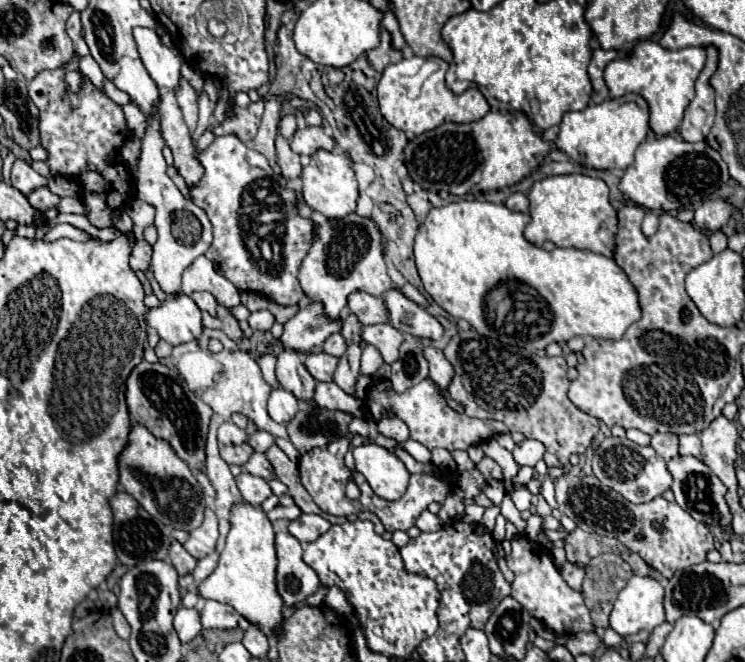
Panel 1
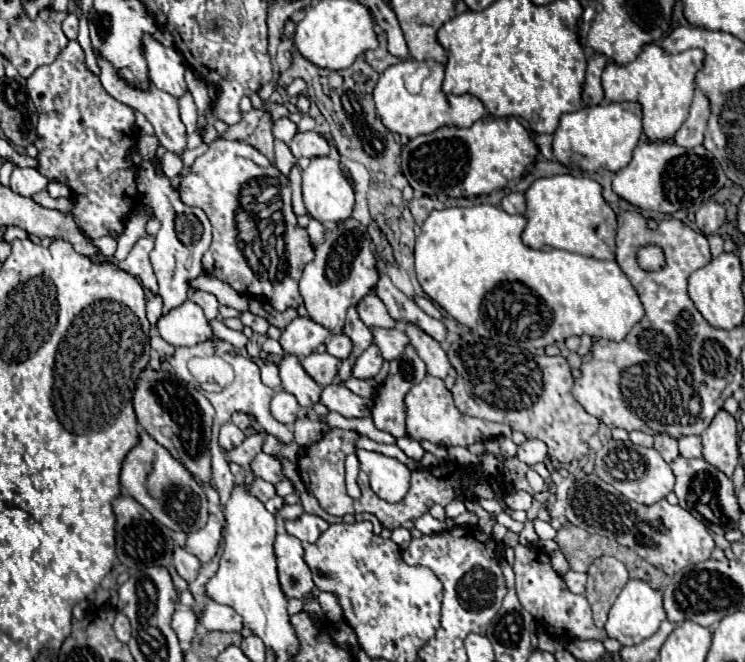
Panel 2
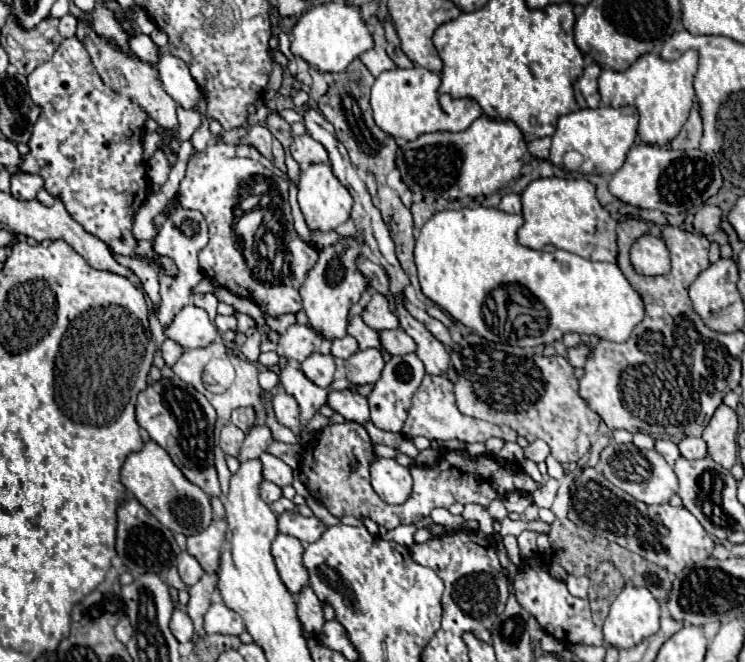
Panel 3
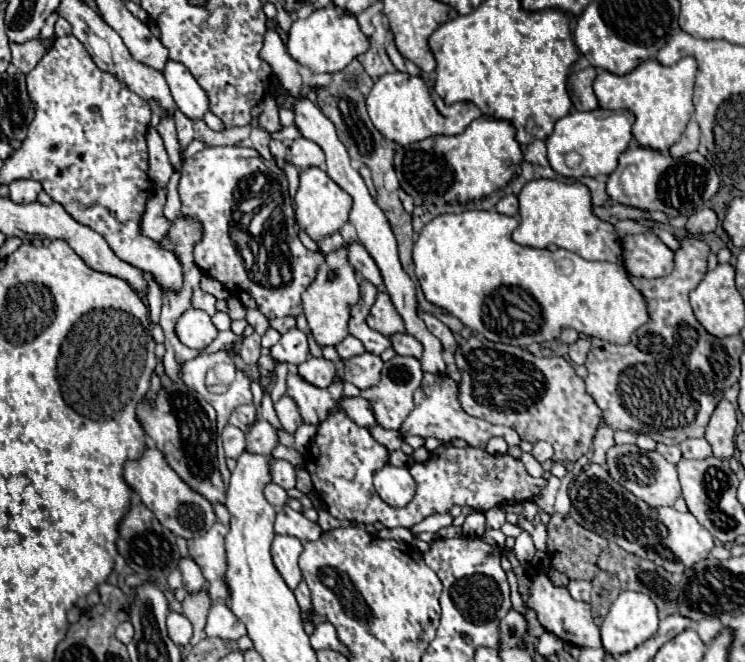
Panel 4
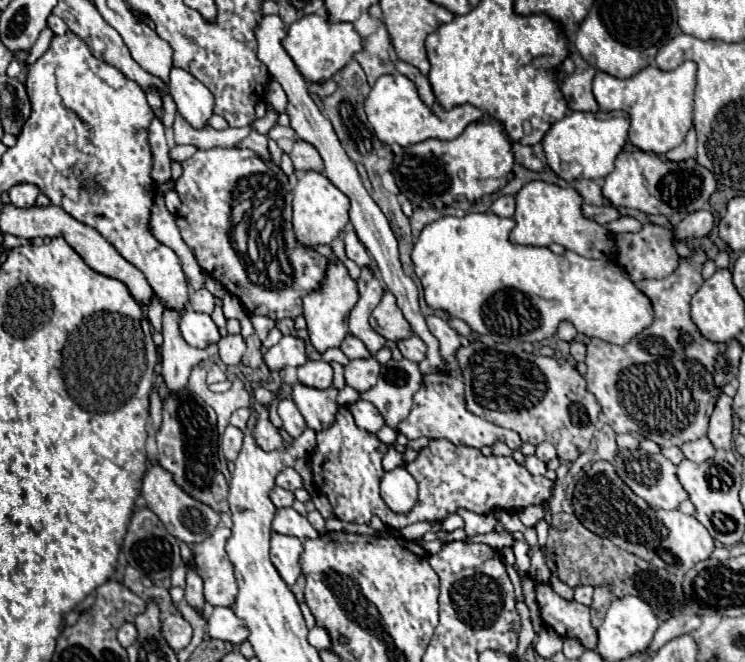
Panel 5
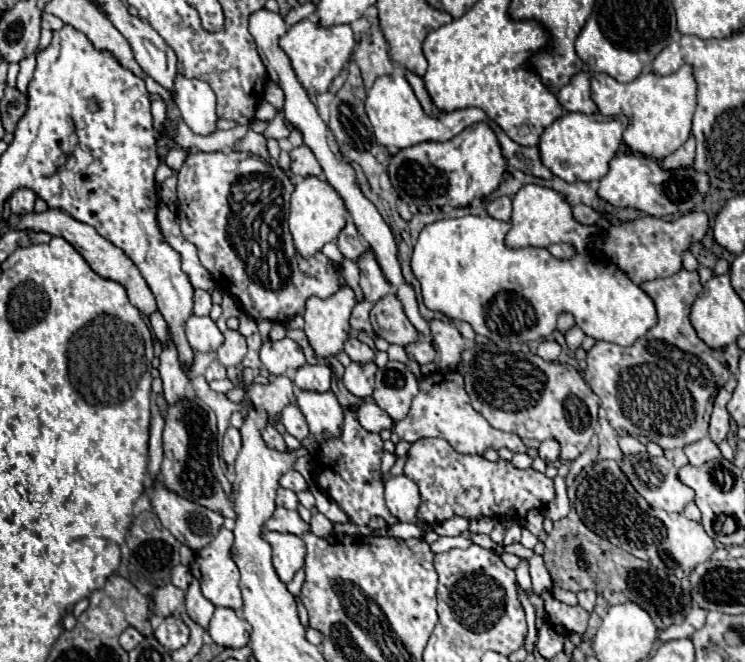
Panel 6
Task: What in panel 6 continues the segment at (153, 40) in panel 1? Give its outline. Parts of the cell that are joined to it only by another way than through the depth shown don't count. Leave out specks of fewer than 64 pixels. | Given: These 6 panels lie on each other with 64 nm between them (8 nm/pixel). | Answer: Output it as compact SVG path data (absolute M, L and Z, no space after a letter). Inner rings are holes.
M178 76L176 78L176 86L174 86L176 90L176 106L180 108L180 112L182 112L182 120L190 126L190 130L192 132L196 132L196 134L202 134L202 136L208 136L208 132L216 132L218 128L216 128L216 120L218 120L218 116L216 116L216 96L214 96L214 92L212 92L212 88L206 84L206 82L202 82L202 80L188 80L188 78L184 78L184 76Z

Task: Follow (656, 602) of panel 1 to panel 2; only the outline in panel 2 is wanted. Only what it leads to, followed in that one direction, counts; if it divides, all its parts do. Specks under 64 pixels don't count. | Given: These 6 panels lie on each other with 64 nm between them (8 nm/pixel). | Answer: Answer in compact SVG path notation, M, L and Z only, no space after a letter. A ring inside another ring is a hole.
M630 580L622 588L616 602L612 604L604 630L606 630L606 636L616 638L622 646L636 646L648 636L652 636L664 618L666 618L666 612L662 608L662 592L650 588L642 580Z

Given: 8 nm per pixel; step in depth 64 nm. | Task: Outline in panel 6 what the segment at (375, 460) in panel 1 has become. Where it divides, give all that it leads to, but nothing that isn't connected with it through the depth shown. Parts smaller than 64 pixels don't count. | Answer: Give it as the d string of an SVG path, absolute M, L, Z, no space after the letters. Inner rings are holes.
M404 474L394 476L384 482L384 488L386 488L386 506L394 518L398 518L400 522L424 526L426 532L432 530L430 526L420 522L416 516L420 506L420 492L410 478L406 478Z

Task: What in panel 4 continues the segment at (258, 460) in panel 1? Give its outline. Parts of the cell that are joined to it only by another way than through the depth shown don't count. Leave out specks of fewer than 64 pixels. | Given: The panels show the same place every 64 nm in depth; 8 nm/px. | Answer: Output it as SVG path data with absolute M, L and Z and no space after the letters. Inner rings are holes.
M272 460L270 464L272 482L282 486L284 490L290 490L296 486L296 468L286 460Z

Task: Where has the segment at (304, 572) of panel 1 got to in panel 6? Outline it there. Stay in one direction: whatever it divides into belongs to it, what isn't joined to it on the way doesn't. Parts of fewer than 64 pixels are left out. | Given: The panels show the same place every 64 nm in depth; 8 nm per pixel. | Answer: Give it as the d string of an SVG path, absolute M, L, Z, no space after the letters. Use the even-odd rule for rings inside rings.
M262 532L264 540L272 546L272 562L278 578L286 584L304 566L306 544L300 536L290 532Z

